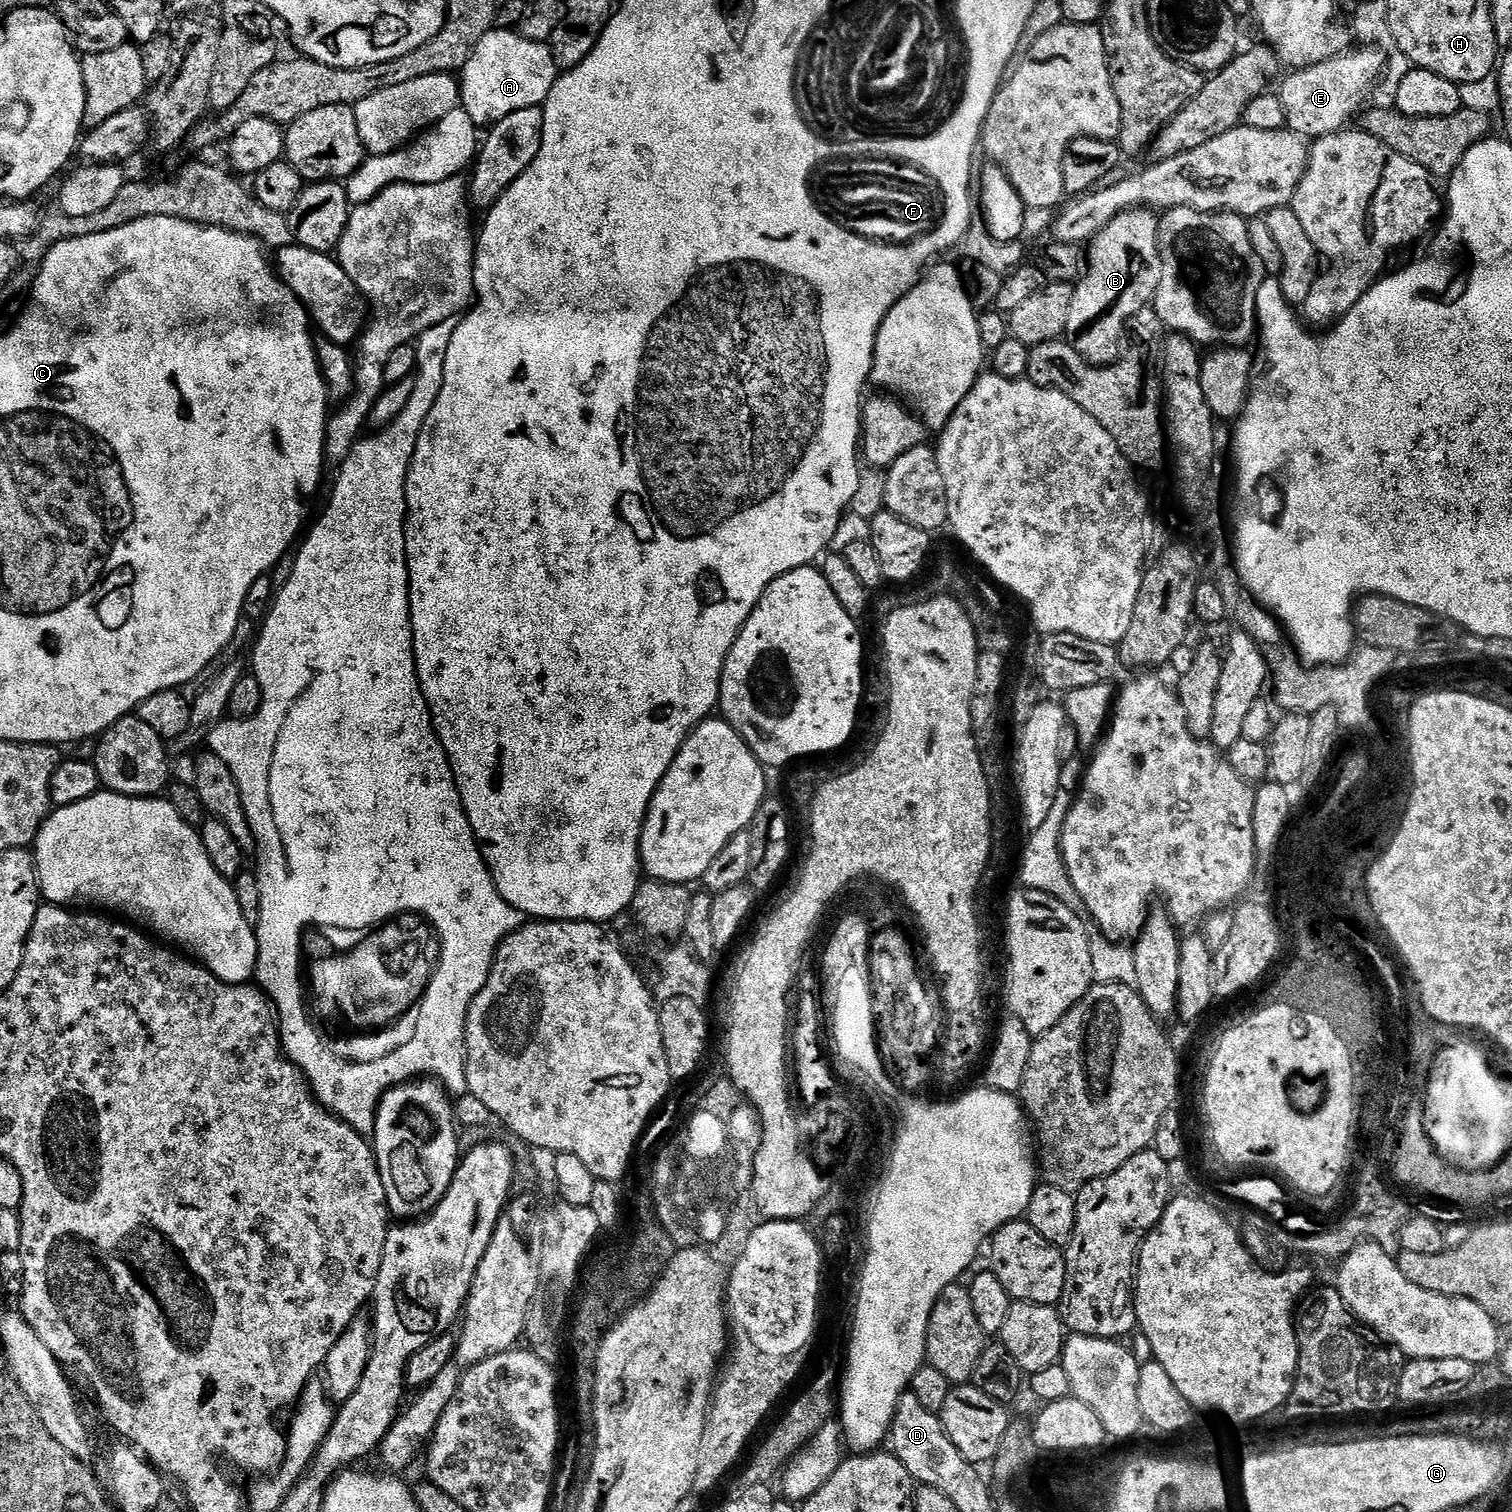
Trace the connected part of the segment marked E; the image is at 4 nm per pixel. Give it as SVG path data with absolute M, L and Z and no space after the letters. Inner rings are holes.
M1353 47L1309 68L1297 68L1287 73L1289 76L1278 87L1282 110L1286 110L1287 131L1295 132L1301 138L1329 136L1341 131L1347 125L1344 123L1356 111L1361 111L1360 103L1365 102L1380 79L1386 61L1385 54L1376 49L1378 47L1363 47Z

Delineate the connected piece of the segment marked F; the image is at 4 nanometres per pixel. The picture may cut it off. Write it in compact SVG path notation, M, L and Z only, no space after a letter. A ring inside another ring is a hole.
M828 152L828 162L812 164L808 173L809 176L804 176L804 196L808 196L808 204L812 204L832 228L840 228L840 232L848 232L848 236L856 236L856 240L864 240L864 244L876 244L876 248L912 248L912 244L936 236L936 232L944 228L944 220L948 220L948 192L944 192L944 184L940 184L924 164L916 164L916 160L908 160L908 156L892 156L892 152ZM840 162L846 162L852 172L864 171L868 180L874 179L876 172L880 176L896 176L897 184L848 184L848 172Z

